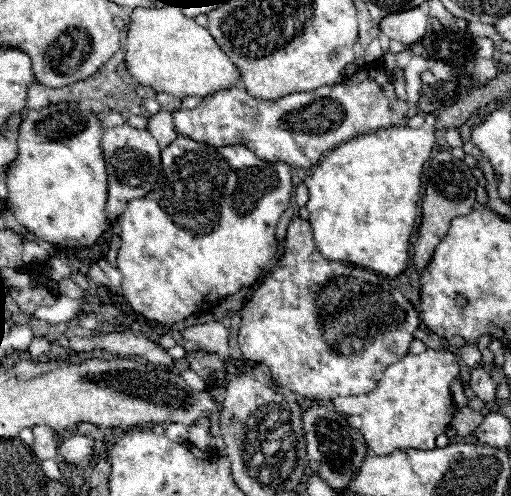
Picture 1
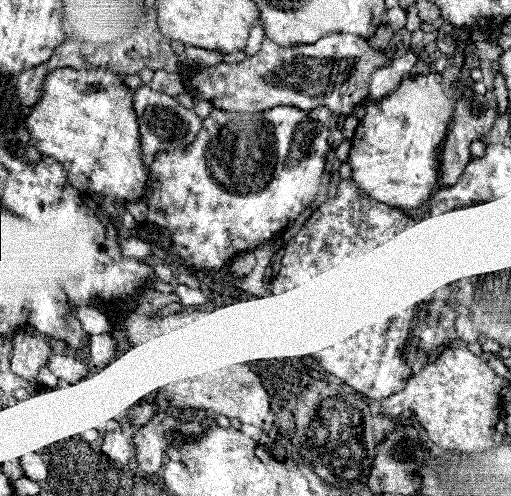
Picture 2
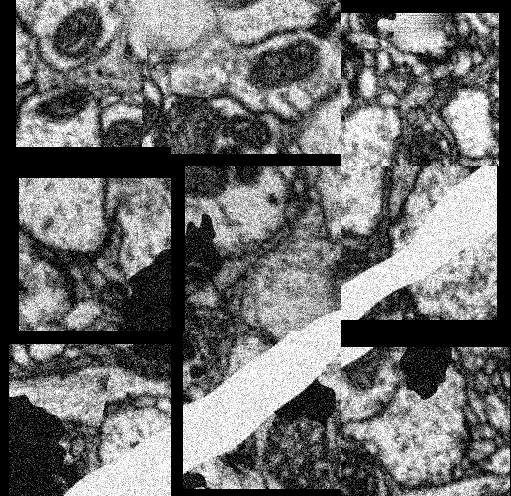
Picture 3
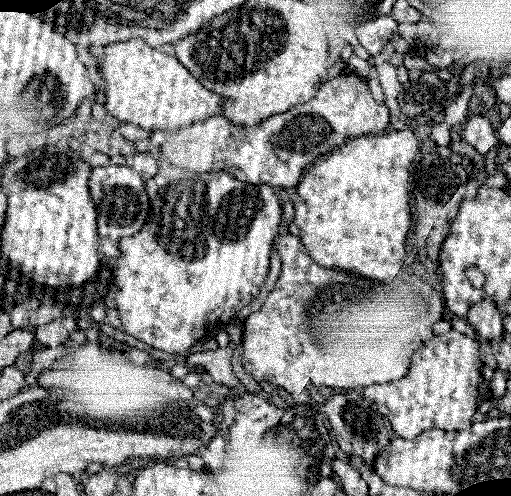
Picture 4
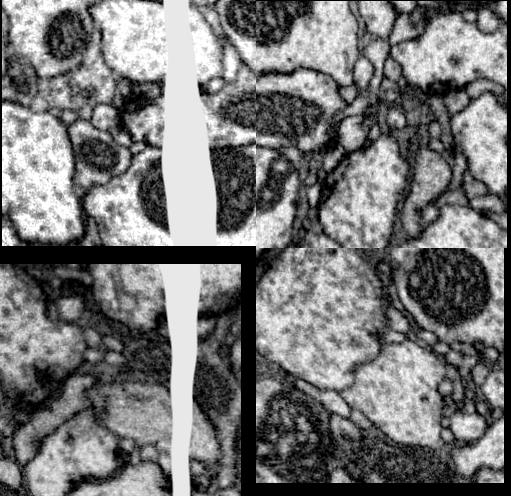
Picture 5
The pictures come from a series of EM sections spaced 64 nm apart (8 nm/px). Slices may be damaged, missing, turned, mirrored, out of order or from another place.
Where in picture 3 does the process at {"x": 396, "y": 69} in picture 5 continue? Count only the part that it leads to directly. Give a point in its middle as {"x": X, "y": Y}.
{"x": 419, "y": 66}

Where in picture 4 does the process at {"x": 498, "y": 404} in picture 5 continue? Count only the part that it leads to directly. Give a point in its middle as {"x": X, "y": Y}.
{"x": 505, "y": 354}

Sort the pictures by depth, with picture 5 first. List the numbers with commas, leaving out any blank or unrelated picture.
5, 2, 3, 1, 4

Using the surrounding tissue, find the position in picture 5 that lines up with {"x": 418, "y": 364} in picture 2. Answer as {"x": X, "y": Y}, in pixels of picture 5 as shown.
{"x": 368, "y": 356}

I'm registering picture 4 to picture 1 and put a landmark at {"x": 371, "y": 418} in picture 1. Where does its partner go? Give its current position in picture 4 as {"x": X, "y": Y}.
{"x": 399, "y": 405}

